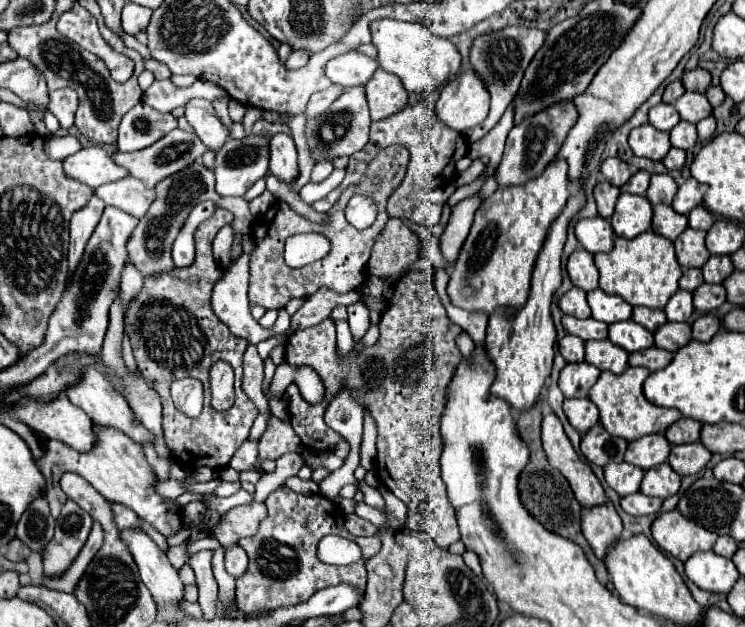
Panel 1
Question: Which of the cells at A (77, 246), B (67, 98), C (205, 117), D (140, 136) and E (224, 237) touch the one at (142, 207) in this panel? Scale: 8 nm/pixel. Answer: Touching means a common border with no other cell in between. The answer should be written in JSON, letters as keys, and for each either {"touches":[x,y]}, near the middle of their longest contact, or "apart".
{"A":{"touches":[99,197]},"B":"apart","C":"apart","D":"apart","E":"apart"}

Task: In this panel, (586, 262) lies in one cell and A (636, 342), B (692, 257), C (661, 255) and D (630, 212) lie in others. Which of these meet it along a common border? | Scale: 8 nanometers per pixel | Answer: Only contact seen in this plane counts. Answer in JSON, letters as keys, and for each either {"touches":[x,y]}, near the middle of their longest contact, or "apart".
{"A":"apart","B":"apart","C":{"touches":[597,270]},"D":"apart"}

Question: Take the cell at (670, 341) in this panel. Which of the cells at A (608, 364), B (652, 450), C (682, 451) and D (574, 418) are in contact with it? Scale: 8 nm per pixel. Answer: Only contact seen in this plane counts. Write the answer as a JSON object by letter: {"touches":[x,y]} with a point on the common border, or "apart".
{"A":"apart","B":"apart","C":"apart","D":"apart"}

